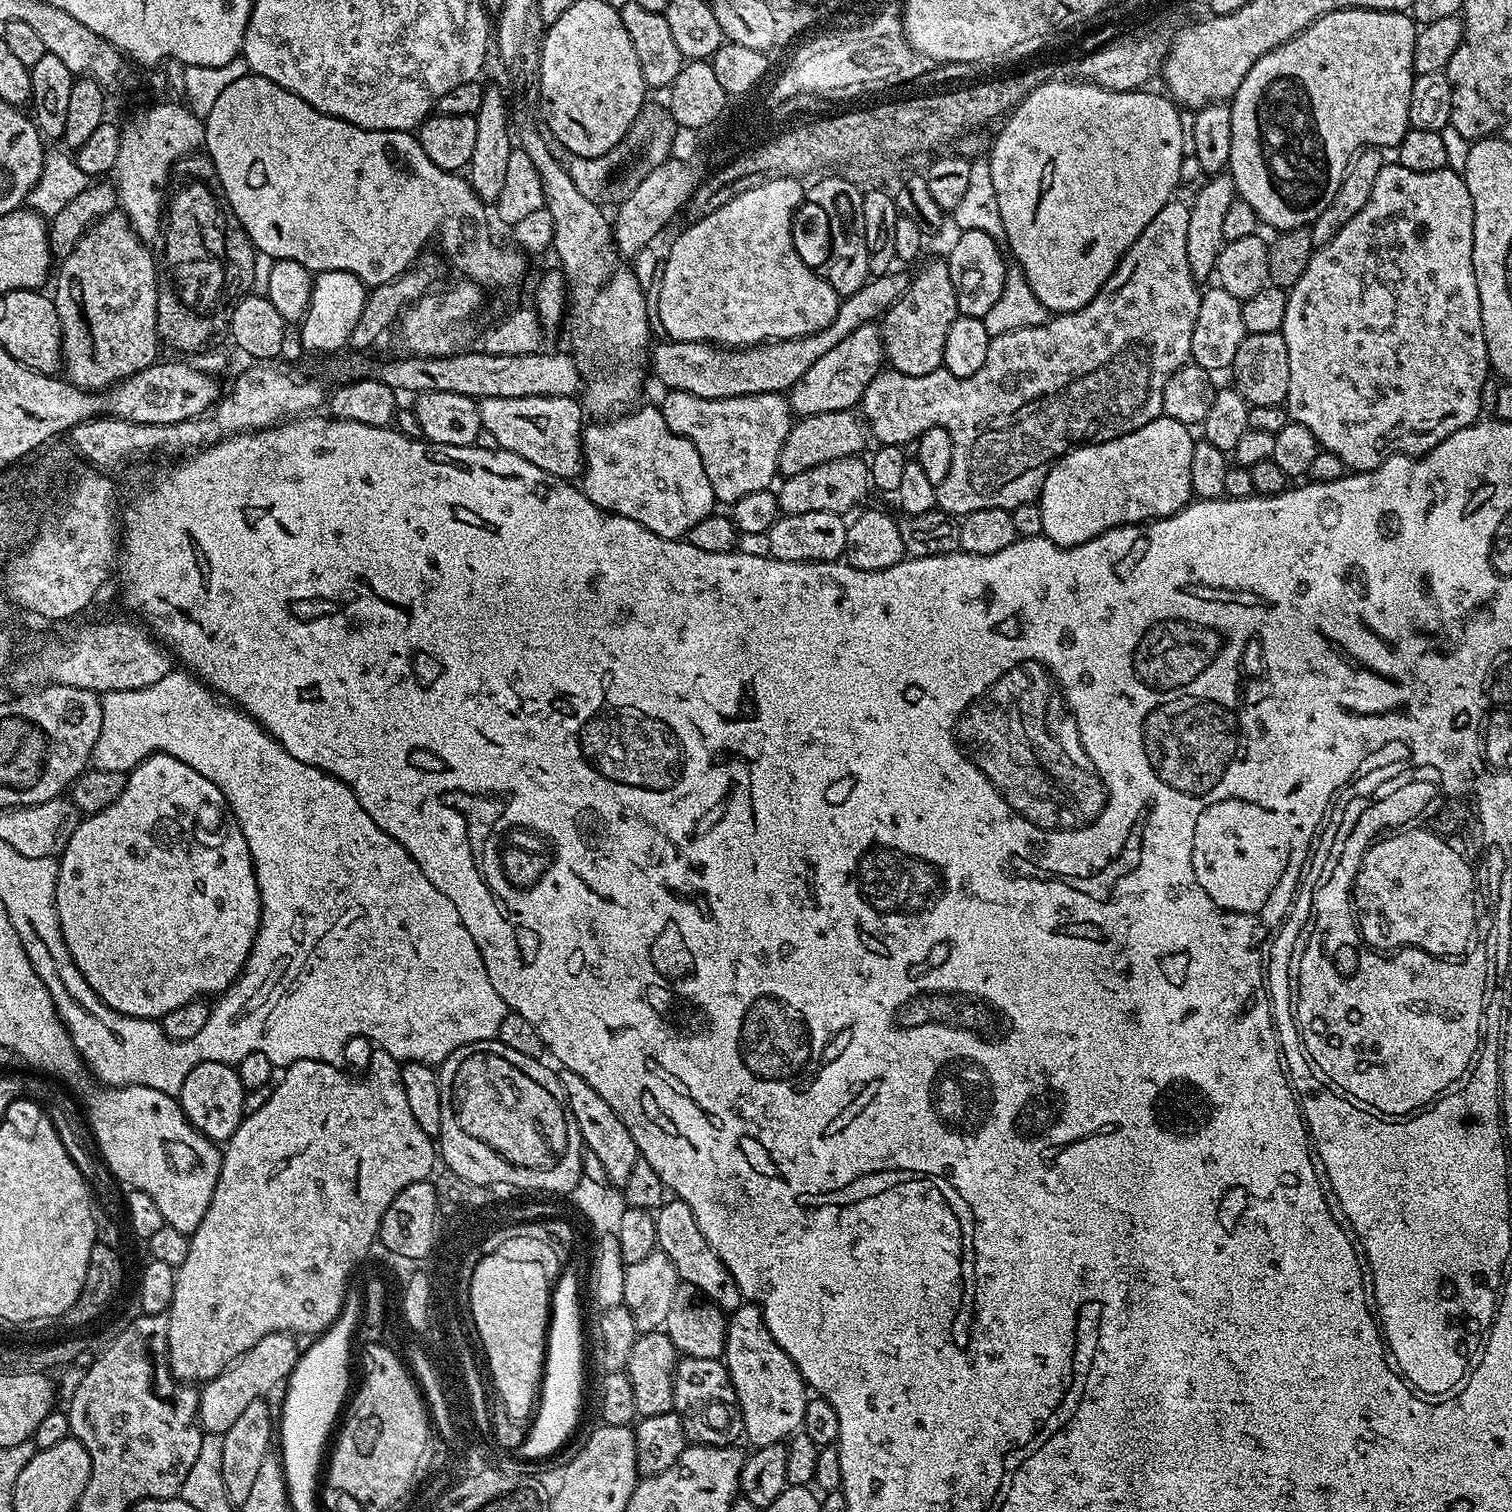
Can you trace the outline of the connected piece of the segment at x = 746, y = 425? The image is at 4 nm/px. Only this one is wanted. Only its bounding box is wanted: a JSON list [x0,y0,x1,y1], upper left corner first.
[663,390,794,506]

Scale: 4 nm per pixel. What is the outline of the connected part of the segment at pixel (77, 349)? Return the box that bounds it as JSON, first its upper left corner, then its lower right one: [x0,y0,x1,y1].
[54,210,158,392]

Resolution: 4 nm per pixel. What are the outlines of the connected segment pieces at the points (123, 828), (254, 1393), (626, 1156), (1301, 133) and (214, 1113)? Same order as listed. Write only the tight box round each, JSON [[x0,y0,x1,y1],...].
[[56,752,260,1021],[197,1332,300,1435],[558,1068,641,1190],[1227,8,1418,233],[178,1062,246,1142]]

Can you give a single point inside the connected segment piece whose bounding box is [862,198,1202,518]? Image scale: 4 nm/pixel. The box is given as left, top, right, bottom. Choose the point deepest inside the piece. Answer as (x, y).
(1096, 374)

